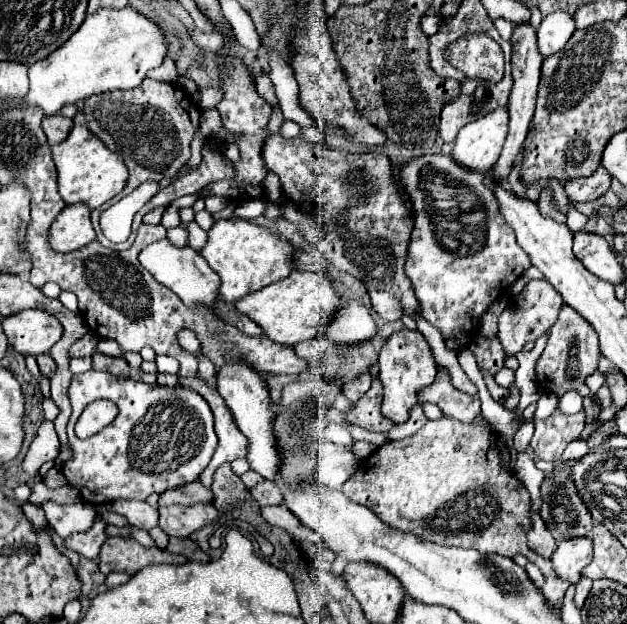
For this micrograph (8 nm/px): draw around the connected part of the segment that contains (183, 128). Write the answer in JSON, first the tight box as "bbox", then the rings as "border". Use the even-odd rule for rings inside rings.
{"bbox":[73,77,203,251],"border":[[[145,77],[143,83],[131,91],[113,91],[113,93],[101,93],[97,97],[89,97],[85,101],[77,103],[79,113],[73,119],[77,125],[85,125],[89,127],[89,131],[97,137],[101,137],[101,141],[105,141],[105,145],[109,145],[109,149],[113,153],[117,153],[119,157],[125,159],[125,165],[129,167],[129,181],[127,187],[113,197],[109,203],[93,209],[91,213],[91,221],[93,227],[97,231],[97,241],[103,247],[115,249],[115,251],[123,251],[129,249],[135,241],[137,235],[137,227],[143,219],[145,213],[157,209],[157,207],[169,207],[175,199],[195,193],[199,189],[203,189],[203,181],[177,181],[175,185],[163,189],[161,193],[157,193],[133,219],[133,233],[131,237],[123,243],[123,245],[113,245],[105,239],[101,227],[99,227],[99,217],[101,213],[111,207],[113,203],[117,203],[121,197],[129,195],[137,185],[141,185],[147,179],[163,179],[163,177],[173,177],[179,167],[189,159],[189,143],[195,135],[195,129],[199,129],[199,117],[201,117],[201,109],[197,105],[191,105],[191,99],[185,95],[185,91],[181,91],[179,85],[171,85],[171,83],[163,83],[163,81],[155,81]]]}

